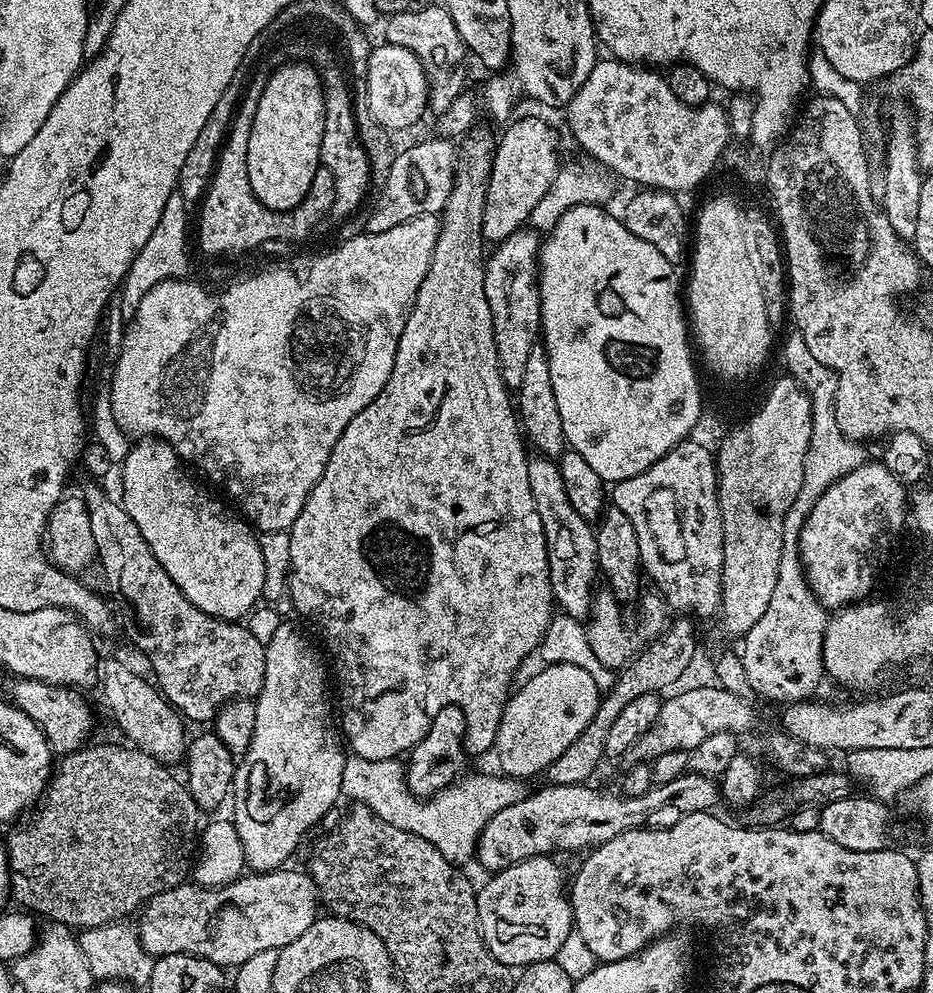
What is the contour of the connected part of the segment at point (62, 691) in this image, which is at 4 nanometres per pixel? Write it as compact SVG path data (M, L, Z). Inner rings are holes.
M16 678L11 682L13 683L11 703L23 710L43 730L53 753L76 752L89 743L88 735L92 732L92 708L84 701L83 691L41 680Z

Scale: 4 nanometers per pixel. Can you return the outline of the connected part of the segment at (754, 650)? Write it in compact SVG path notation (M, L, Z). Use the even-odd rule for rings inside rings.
M791 331L790 336L787 338L784 344L784 362L787 366L785 368L787 373L793 377L793 379L799 382L801 388L805 392L809 393L811 398L811 410L812 410L812 426L811 426L811 438L810 446L807 448L806 459L803 462L803 474L802 478L802 490L798 490L798 498L794 502L794 506L786 514L784 519L784 545L782 546L782 562L778 564L778 583L774 585L774 594L770 597L770 602L766 606L766 614L762 614L762 618L758 618L758 622L754 622L754 626L750 626L750 630L743 636L742 644L744 644L744 652L739 653L739 658L746 668L747 681L750 682L750 686L753 688L755 695L764 700L777 700L780 703L780 706L787 706L790 704L795 704L801 700L806 700L812 697L815 697L817 694L816 691L820 688L820 679L825 679L826 673L824 670L824 632L828 628L828 622L830 619L829 613L820 605L818 598L815 594L812 593L812 588L808 585L807 578L804 577L804 566L800 562L800 545L798 543L800 538L800 531L802 526L806 522L806 518L810 514L810 510L813 506L816 505L817 498L824 493L829 486L831 486L834 481L840 476L845 476L846 473L851 472L852 469L856 468L862 463L862 456L859 456L856 453L857 445L850 442L846 437L841 433L841 428L838 426L837 422L837 410L836 410L836 392L837 392L837 378L832 370L829 367L823 366L822 362L819 362L818 358L814 357L814 354L810 352L810 348L806 346L805 339L802 338L800 332Z

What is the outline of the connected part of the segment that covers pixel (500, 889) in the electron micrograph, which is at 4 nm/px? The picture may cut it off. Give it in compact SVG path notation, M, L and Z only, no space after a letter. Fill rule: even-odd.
M551 855L531 856L519 860L516 864L504 868L501 872L493 872L487 877L484 885L479 885L476 894L478 906L478 922L480 923L480 937L498 962L507 964L513 970L520 970L525 965L538 963L539 960L550 960L556 957L562 942L566 942L568 935L574 930L572 918L572 901L566 891L566 876L555 864Z

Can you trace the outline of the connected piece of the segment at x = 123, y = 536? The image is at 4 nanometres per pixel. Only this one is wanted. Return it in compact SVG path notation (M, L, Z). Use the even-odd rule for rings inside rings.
M88 488L82 492L88 505L90 527L94 536L96 558L108 575L108 588L116 595L115 607L118 609L118 620L124 623L124 632L136 643L136 648L144 652L146 659L156 671L155 683L165 699L185 721L215 721L220 707L232 700L243 700L259 696L266 674L267 650L265 644L258 642L247 626L231 620L219 620L216 616L206 614L182 594L182 590L166 574L162 562L154 558L150 542L142 538L142 530L134 526L134 518L124 508L119 499L111 500L100 488Z

